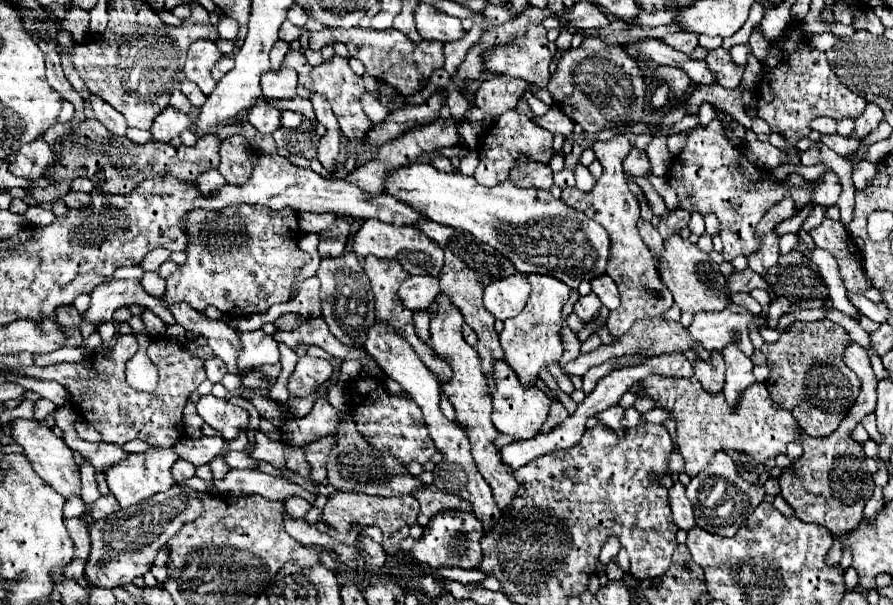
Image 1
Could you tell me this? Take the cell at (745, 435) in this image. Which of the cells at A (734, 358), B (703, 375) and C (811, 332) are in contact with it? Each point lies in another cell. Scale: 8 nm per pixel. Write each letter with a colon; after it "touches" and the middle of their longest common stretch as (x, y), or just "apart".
A: touches (739, 398)
B: touches (705, 388)
C: touches (783, 407)

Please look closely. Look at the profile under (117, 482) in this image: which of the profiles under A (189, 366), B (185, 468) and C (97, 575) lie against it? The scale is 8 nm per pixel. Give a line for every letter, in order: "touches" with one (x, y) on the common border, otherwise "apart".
A: touches (162, 447)
B: touches (171, 471)
C: touches (148, 498)

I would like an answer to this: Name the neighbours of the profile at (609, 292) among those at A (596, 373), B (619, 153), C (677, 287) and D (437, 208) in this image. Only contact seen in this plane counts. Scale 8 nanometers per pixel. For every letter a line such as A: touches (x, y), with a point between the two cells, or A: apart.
A: apart
B: touches (617, 289)
C: apart
D: touches (598, 275)

